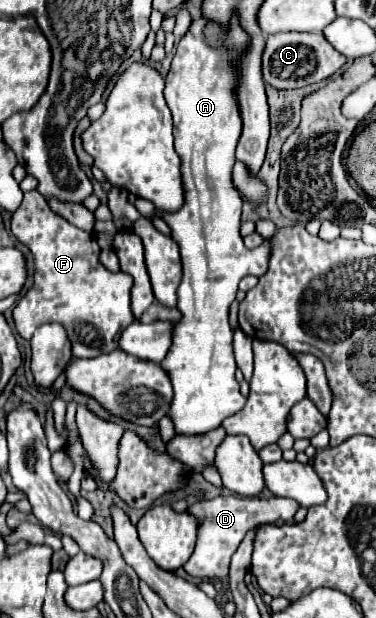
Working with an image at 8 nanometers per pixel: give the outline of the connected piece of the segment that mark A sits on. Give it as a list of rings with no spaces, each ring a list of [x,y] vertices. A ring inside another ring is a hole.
[[[233,17],[229,33],[225,35],[225,49],[211,49],[203,41],[205,19],[191,23],[189,31],[177,43],[171,69],[165,77],[165,101],[173,113],[173,135],[175,151],[181,157],[181,175],[183,175],[183,205],[169,213],[155,208],[155,215],[161,217],[171,227],[171,237],[179,243],[181,261],[183,261],[183,279],[177,289],[177,309],[181,319],[173,323],[173,343],[167,357],[161,361],[161,367],[171,379],[173,401],[167,411],[167,417],[175,425],[177,435],[201,435],[223,423],[229,415],[237,413],[245,405],[245,397],[235,379],[235,359],[233,359],[233,331],[229,327],[229,305],[235,301],[237,285],[245,275],[263,275],[267,271],[269,243],[265,241],[257,249],[247,249],[239,233],[241,225],[241,207],[243,199],[233,183],[233,165],[235,165],[235,145],[241,135],[239,107],[235,103],[235,71],[233,63],[243,53],[249,43],[247,33],[239,27]]]

